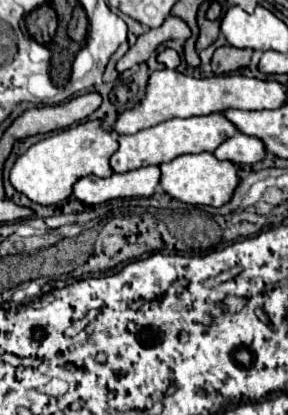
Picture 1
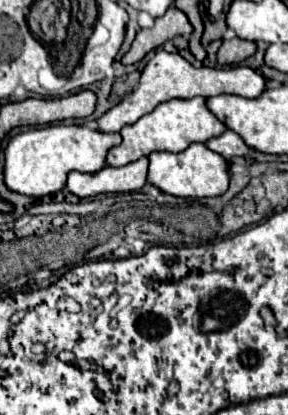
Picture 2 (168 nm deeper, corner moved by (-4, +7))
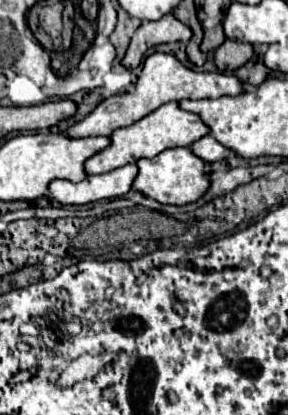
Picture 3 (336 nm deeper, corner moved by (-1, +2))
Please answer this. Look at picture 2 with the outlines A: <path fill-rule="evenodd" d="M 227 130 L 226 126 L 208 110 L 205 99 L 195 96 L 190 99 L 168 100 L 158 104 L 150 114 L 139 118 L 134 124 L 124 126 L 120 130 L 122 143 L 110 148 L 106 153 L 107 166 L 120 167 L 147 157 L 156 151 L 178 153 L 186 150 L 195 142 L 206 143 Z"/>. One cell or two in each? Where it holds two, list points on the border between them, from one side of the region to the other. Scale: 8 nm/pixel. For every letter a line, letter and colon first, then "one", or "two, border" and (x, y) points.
A: one

